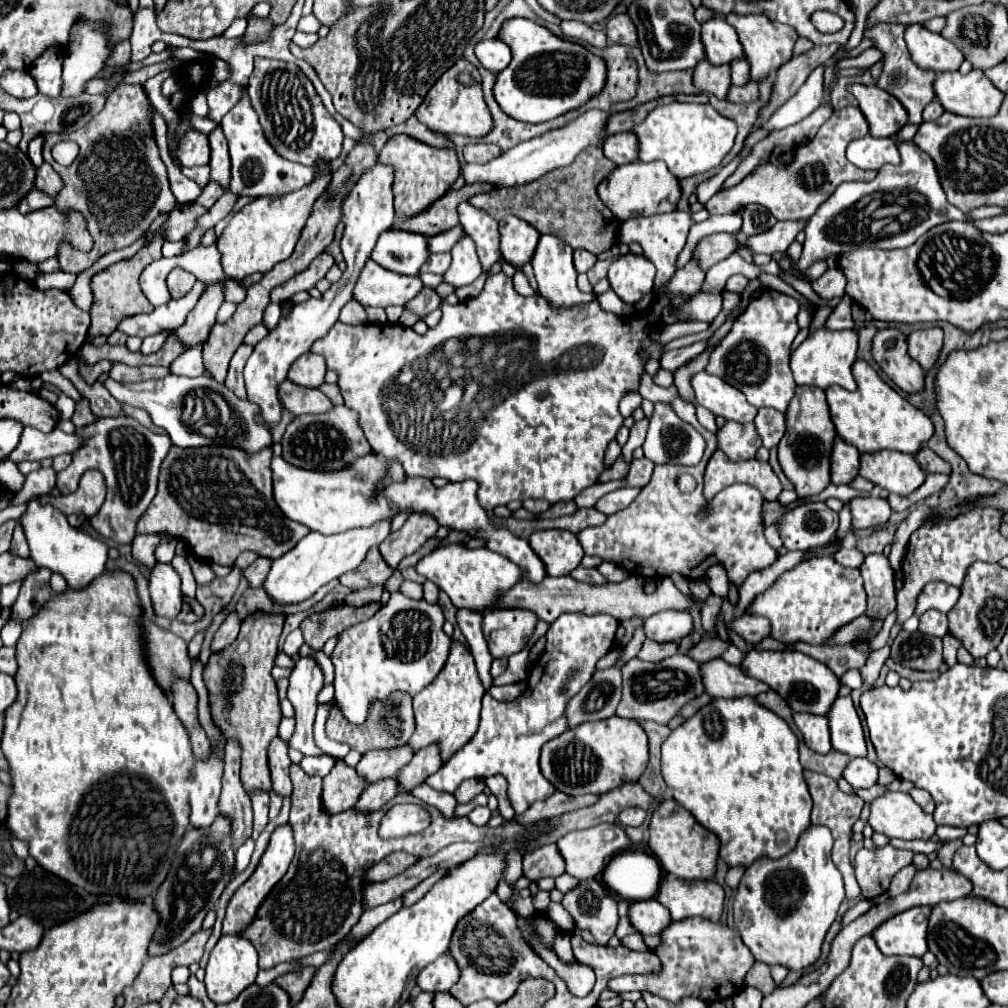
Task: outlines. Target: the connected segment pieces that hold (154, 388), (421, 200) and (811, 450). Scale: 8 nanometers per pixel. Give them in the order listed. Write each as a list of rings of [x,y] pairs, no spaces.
[[[165,376],[139,384],[121,384],[113,378],[107,378],[105,388],[117,402],[147,410],[153,424],[165,428],[175,446],[193,448],[219,442],[235,444],[247,452],[257,452],[259,448],[273,444],[271,432],[255,422],[255,412],[259,412],[259,408],[255,408],[255,404],[249,400],[235,398],[235,394],[231,394],[223,384],[207,376]]]
[[[407,134],[391,136],[385,142],[383,150],[379,152],[379,162],[391,164],[395,168],[393,194],[395,194],[395,214],[399,218],[407,218],[413,216],[415,212],[421,212],[421,208],[433,204],[459,178],[459,160],[453,148],[433,148]]]
[[[797,386],[785,418],[787,430],[779,442],[779,464],[785,476],[793,482],[797,496],[821,494],[831,484],[831,448],[837,436],[829,416],[825,392],[815,386]]]

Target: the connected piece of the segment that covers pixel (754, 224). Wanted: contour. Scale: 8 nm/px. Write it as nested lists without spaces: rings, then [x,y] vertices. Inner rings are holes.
[[[747,204],[745,212],[743,212],[743,234],[745,236],[753,236],[759,232],[765,232],[767,228],[771,228],[775,224],[775,216],[771,216],[771,212],[761,206],[761,204]]]

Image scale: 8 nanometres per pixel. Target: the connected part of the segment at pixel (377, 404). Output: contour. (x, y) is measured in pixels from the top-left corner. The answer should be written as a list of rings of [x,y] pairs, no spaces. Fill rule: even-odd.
[[[503,272],[489,276],[485,282],[485,288],[481,290],[481,294],[477,298],[471,300],[463,300],[455,306],[443,304],[443,318],[435,328],[429,328],[427,334],[419,336],[417,332],[413,332],[407,326],[401,324],[359,324],[359,326],[349,326],[343,322],[337,322],[323,338],[315,340],[315,344],[311,346],[311,352],[321,354],[327,360],[327,368],[337,370],[339,374],[339,388],[341,394],[345,398],[347,408],[359,412],[359,424],[373,448],[375,454],[383,454],[385,458],[395,458],[403,464],[407,476],[423,476],[423,478],[435,478],[441,476],[449,482],[461,482],[467,478],[473,478],[479,482],[479,502],[483,504],[485,510],[493,510],[495,506],[503,506],[511,500],[527,500],[527,498],[535,498],[535,500],[547,500],[551,506],[557,502],[571,502],[577,494],[581,494],[585,488],[593,486],[599,482],[601,472],[605,470],[605,450],[607,444],[615,438],[617,430],[623,424],[623,418],[619,414],[619,400],[621,396],[633,388],[637,390],[639,386],[639,376],[643,372],[643,362],[639,358],[639,350],[645,348],[649,356],[659,358],[661,356],[661,346],[653,344],[649,340],[649,334],[663,326],[663,324],[671,324],[675,322],[675,308],[679,304],[683,304],[685,298],[671,298],[671,296],[661,296],[659,300],[653,302],[653,308],[649,310],[647,316],[641,318],[623,318],[623,316],[615,316],[609,312],[603,312],[599,308],[599,302],[595,304],[587,304],[587,308],[565,308],[563,312],[555,312],[555,308],[547,308],[547,300],[543,300],[543,296],[535,294],[535,296],[521,296],[513,290],[513,282],[509,276],[505,276]],[[447,368],[453,368],[449,372],[451,384],[457,384],[459,388],[463,388],[463,398],[459,400],[459,406],[455,406],[453,410],[439,410],[441,402],[445,400],[445,392],[447,392]],[[469,384],[477,386],[477,392],[469,392],[469,396],[465,396],[465,392],[469,390]]]

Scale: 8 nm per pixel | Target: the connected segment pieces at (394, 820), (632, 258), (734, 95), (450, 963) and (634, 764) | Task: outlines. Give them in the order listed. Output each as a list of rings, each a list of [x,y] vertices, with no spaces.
[[[412,803],[395,804],[383,817],[379,826],[379,836],[383,839],[398,838],[402,834],[416,834],[425,830],[431,822],[431,814]]]
[[[625,254],[619,256],[609,266],[609,282],[615,294],[625,304],[637,304],[645,294],[653,292],[653,278],[655,278],[655,266],[645,256]]]
[[[747,82],[743,86],[731,86],[729,88],[729,94],[727,98],[731,102],[749,102],[749,100],[755,100],[759,94],[757,94],[757,82]]]
[[[449,954],[439,956],[433,960],[423,972],[417,976],[417,986],[427,992],[447,992],[459,980],[459,968]]]
[[[611,716],[595,724],[581,724],[549,740],[541,750],[541,772],[561,792],[569,796],[605,794],[619,784],[637,782],[649,762],[647,734],[639,722]]]

